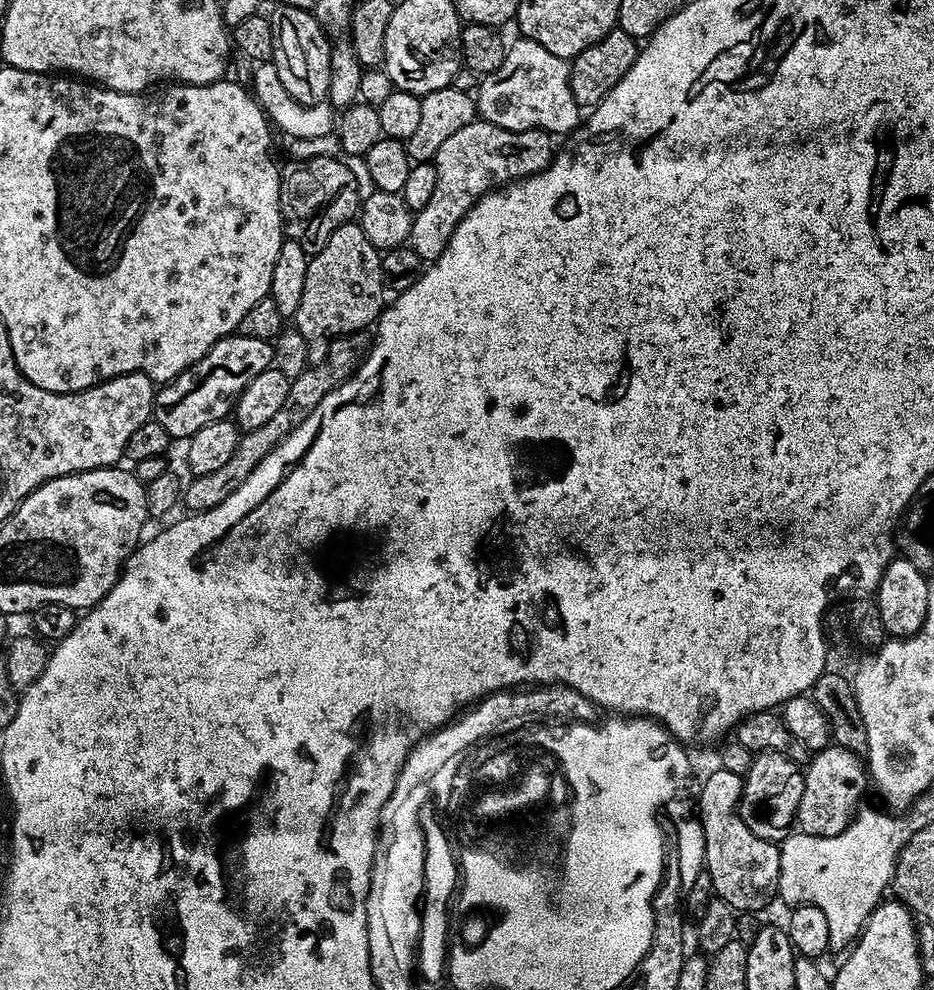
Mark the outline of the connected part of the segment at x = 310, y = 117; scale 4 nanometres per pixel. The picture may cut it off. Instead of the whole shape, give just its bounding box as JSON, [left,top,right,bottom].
[230,51,337,138]

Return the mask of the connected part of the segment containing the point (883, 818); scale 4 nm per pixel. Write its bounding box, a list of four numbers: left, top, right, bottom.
[779,807,913,949]

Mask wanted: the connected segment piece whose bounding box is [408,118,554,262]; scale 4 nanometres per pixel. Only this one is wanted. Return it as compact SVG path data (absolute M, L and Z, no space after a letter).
M479 118L462 126L455 134L450 134L438 154L434 157L438 182L430 202L412 218L412 229L408 244L426 262L437 260L446 250L458 222L487 194L513 180L523 180L525 176L535 176L552 163L553 137L540 128L515 132L502 126L494 126Z

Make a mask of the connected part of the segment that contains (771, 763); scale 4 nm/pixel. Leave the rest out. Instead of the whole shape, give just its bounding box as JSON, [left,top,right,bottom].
[740,752,804,841]

